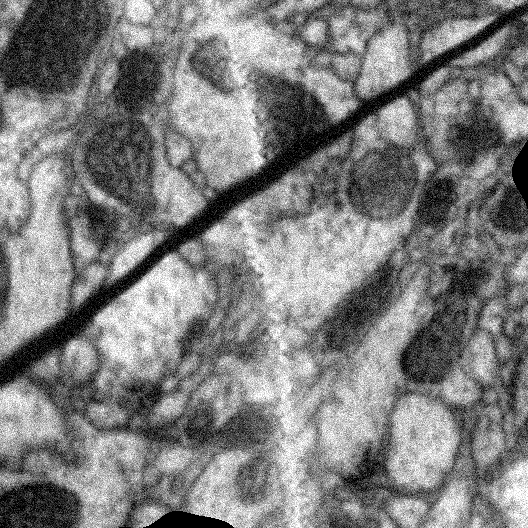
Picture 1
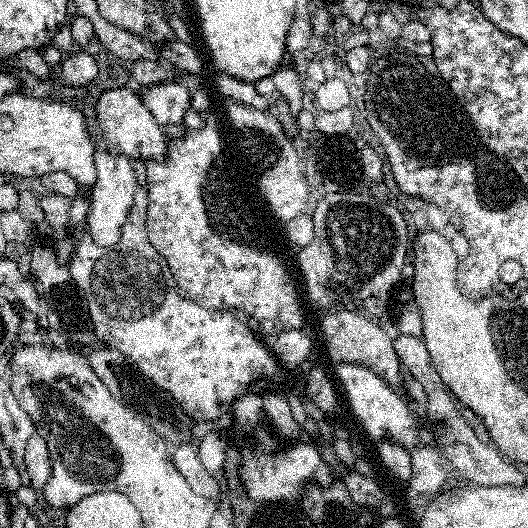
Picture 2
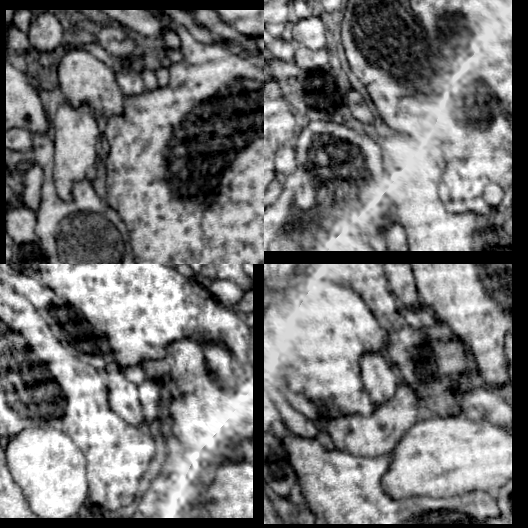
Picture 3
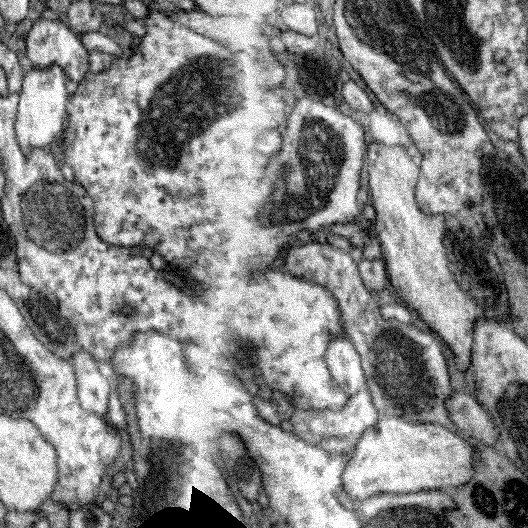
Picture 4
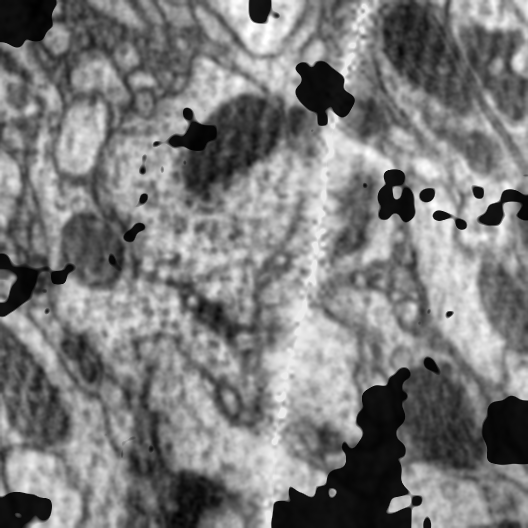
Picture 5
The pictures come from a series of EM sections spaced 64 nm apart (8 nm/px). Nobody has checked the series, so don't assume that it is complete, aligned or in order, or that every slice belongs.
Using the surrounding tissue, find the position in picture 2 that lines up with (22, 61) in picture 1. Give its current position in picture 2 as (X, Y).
(458, 134)

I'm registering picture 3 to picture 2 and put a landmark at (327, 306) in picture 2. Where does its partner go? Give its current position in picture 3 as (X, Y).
(308, 240)

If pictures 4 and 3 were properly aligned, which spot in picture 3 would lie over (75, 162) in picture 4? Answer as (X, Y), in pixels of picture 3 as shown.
(110, 188)

